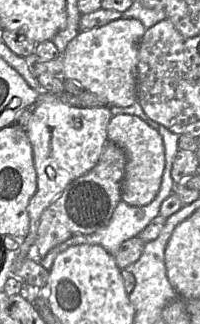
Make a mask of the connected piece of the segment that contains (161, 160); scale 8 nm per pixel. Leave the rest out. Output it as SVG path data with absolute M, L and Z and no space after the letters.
M115 115L107 128L108 140L121 147L127 156L121 187L121 200L132 206L150 204L157 196L165 169L165 149L160 133L135 115Z

